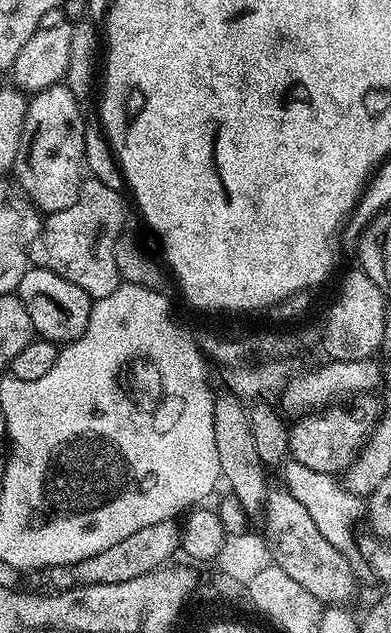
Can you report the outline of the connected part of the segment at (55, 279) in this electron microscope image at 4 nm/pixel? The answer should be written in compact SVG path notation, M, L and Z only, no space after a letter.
M28 266L19 282L17 294L29 313L36 336L53 344L66 345L81 338L91 320L91 295L85 293L81 285L73 285L73 281L65 281L65 277L44 267Z

